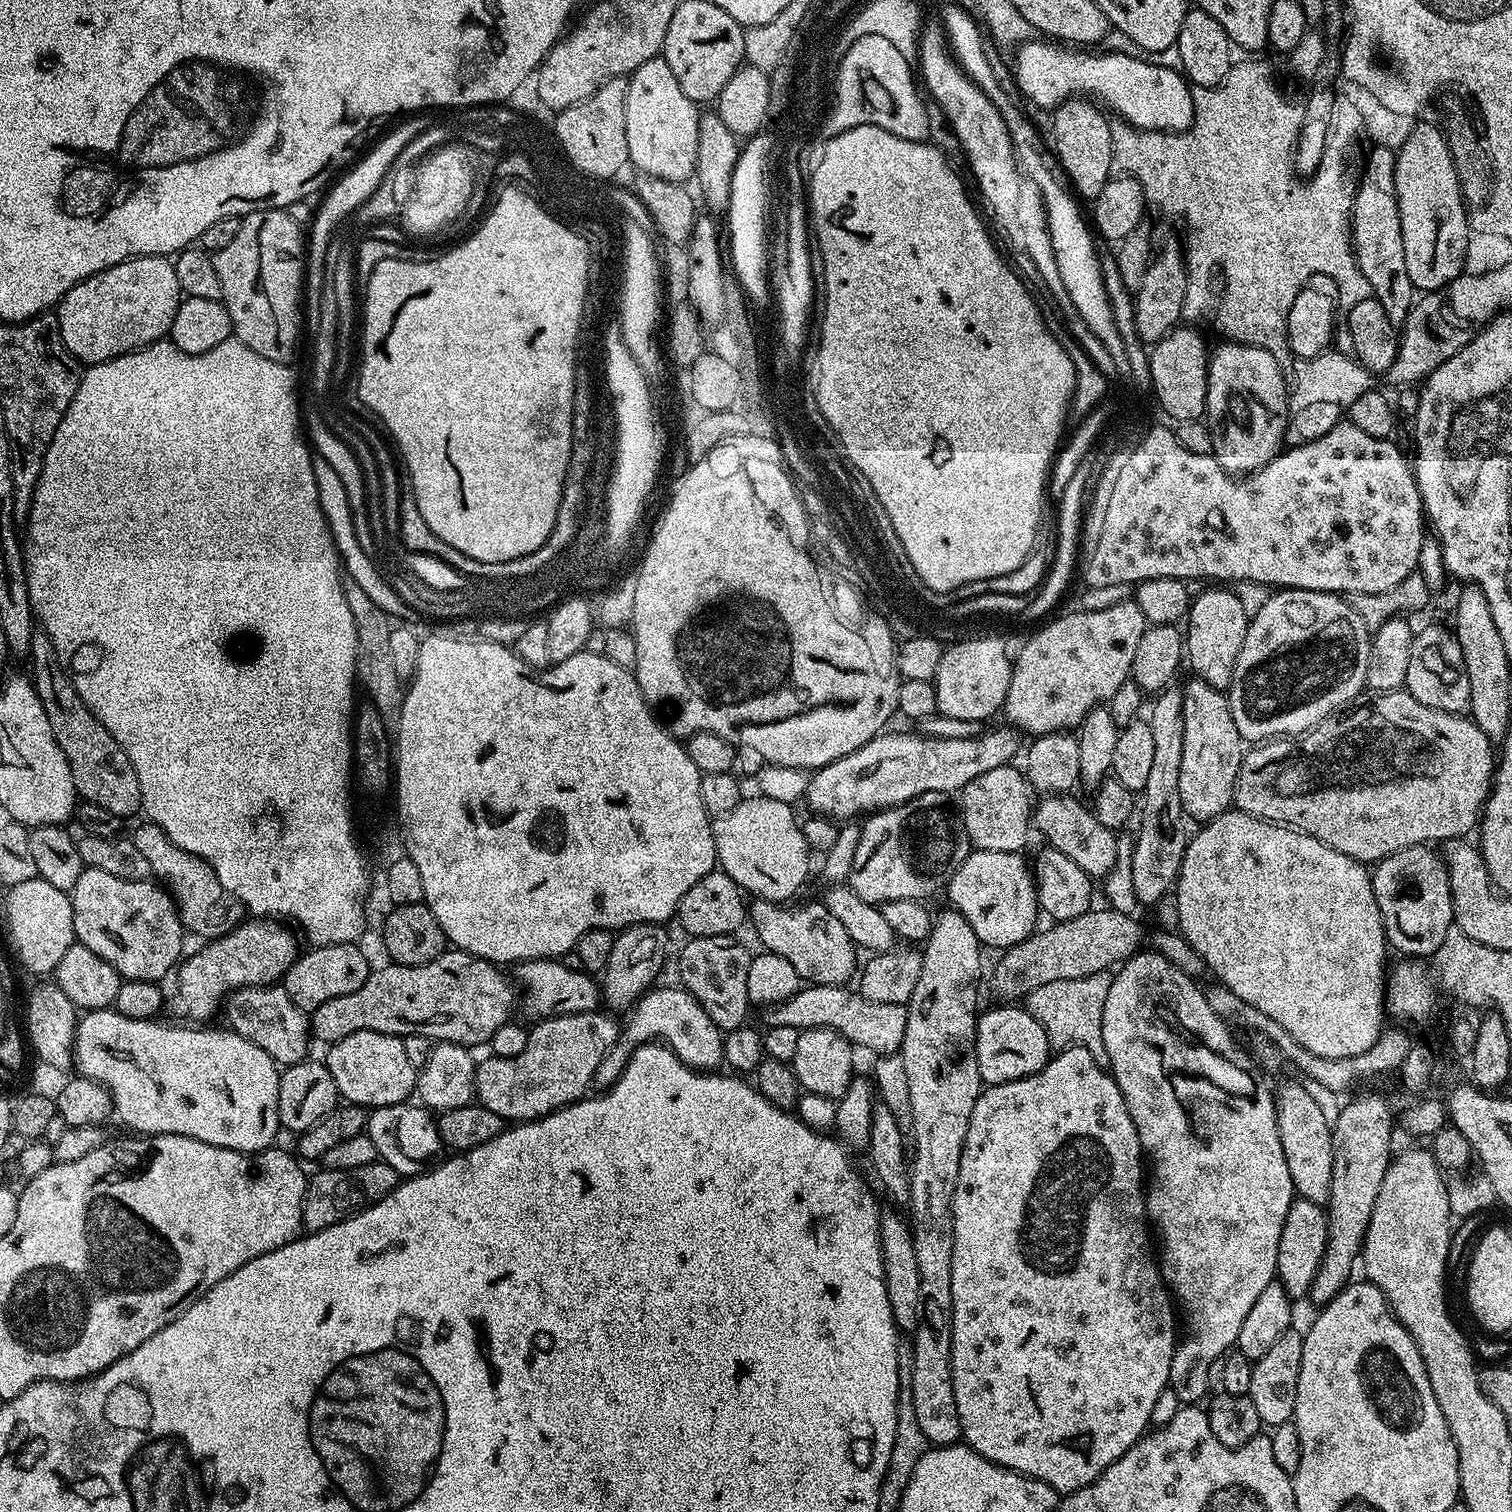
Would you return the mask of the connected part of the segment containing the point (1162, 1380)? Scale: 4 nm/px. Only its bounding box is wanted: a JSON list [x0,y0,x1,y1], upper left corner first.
[952,1044,1178,1494]

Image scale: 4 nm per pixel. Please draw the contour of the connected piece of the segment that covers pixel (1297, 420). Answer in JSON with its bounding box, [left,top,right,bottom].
[1284,350,1370,445]

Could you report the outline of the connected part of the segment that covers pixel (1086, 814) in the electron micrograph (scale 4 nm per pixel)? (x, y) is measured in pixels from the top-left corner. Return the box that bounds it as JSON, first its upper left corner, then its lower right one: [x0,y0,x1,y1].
[1034,794,1117,878]

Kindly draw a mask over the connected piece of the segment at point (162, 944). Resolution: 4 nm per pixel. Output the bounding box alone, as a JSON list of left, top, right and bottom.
[70,868,186,982]

